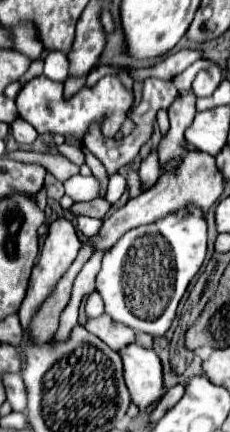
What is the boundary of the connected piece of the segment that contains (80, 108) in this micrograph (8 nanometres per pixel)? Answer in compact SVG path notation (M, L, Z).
M38 76L38 78L30 80L16 98L18 116L22 116L22 120L32 124L38 134L56 132L62 136L76 136L76 138L82 138L86 134L90 122L94 122L94 120L102 122L102 132L106 136L114 136L120 130L122 122L126 120L126 112L132 106L132 102L134 102L134 92L128 90L116 76L104 76L94 88L80 90L70 100L62 98L60 82L52 82L46 76Z

